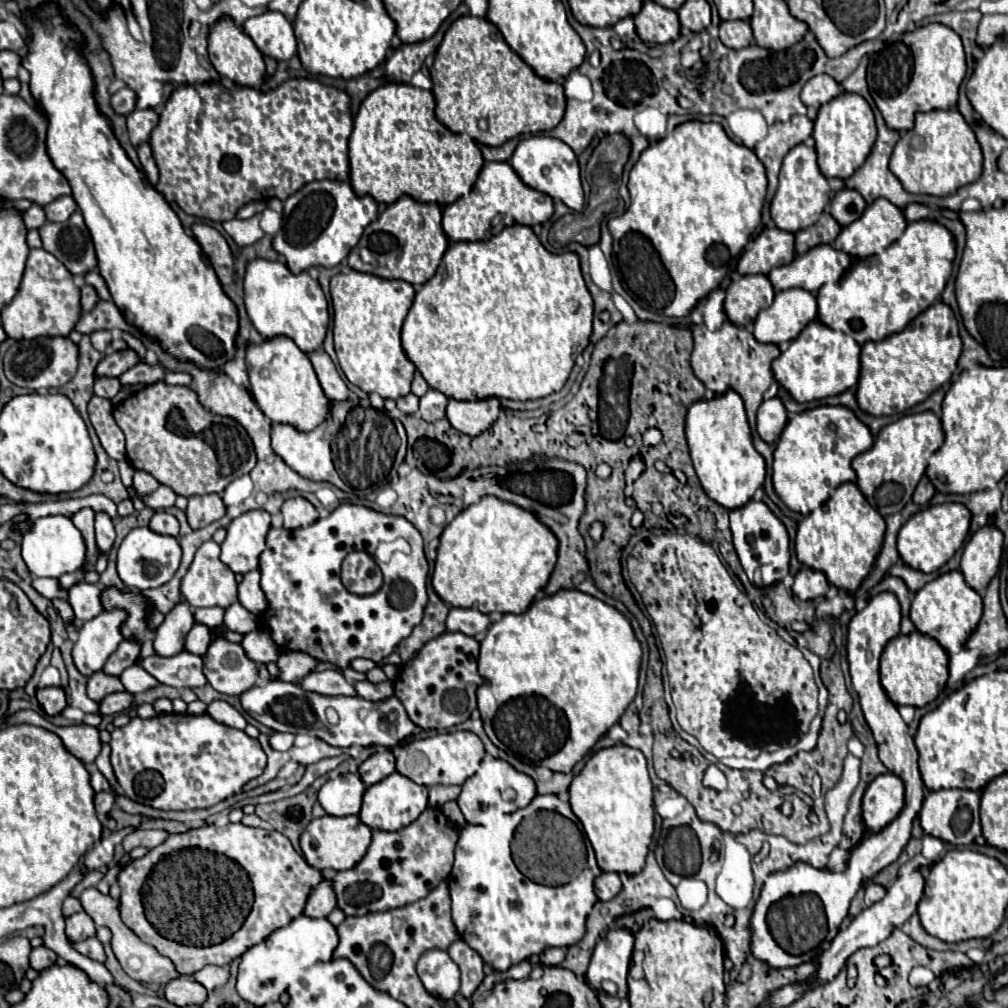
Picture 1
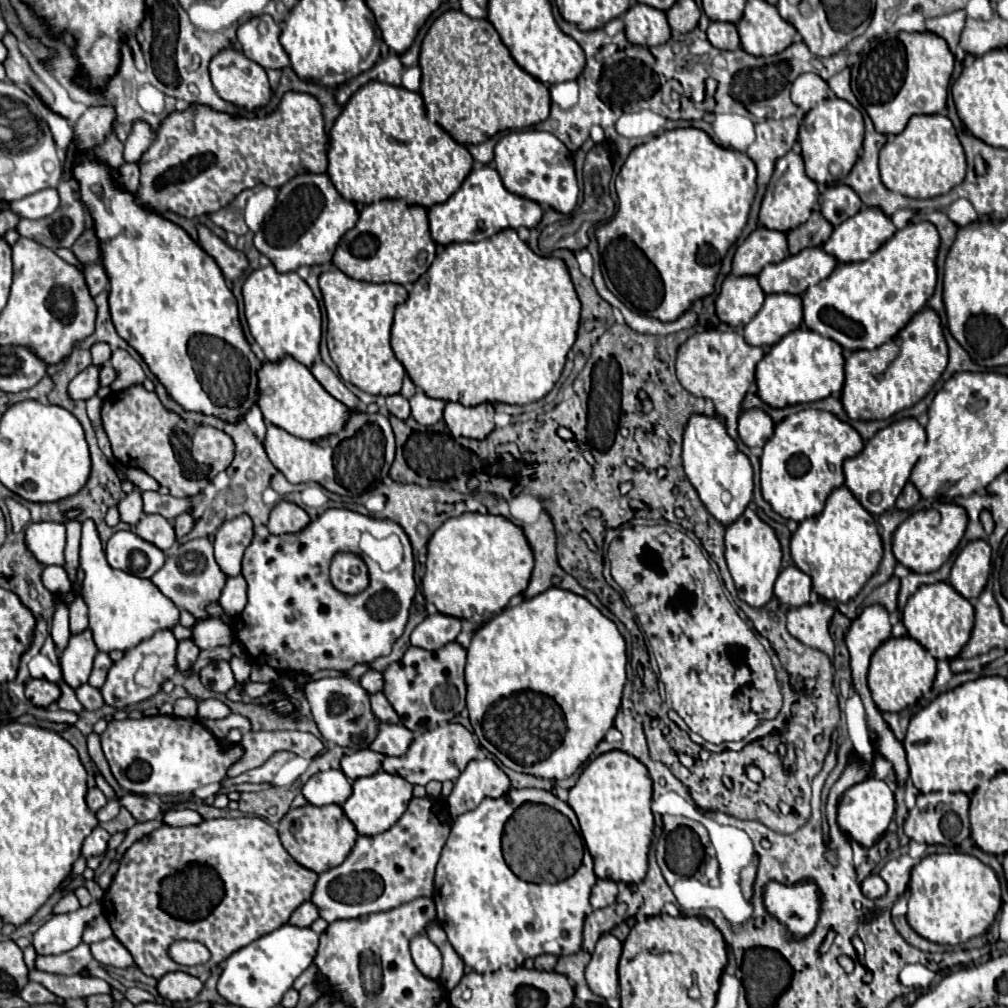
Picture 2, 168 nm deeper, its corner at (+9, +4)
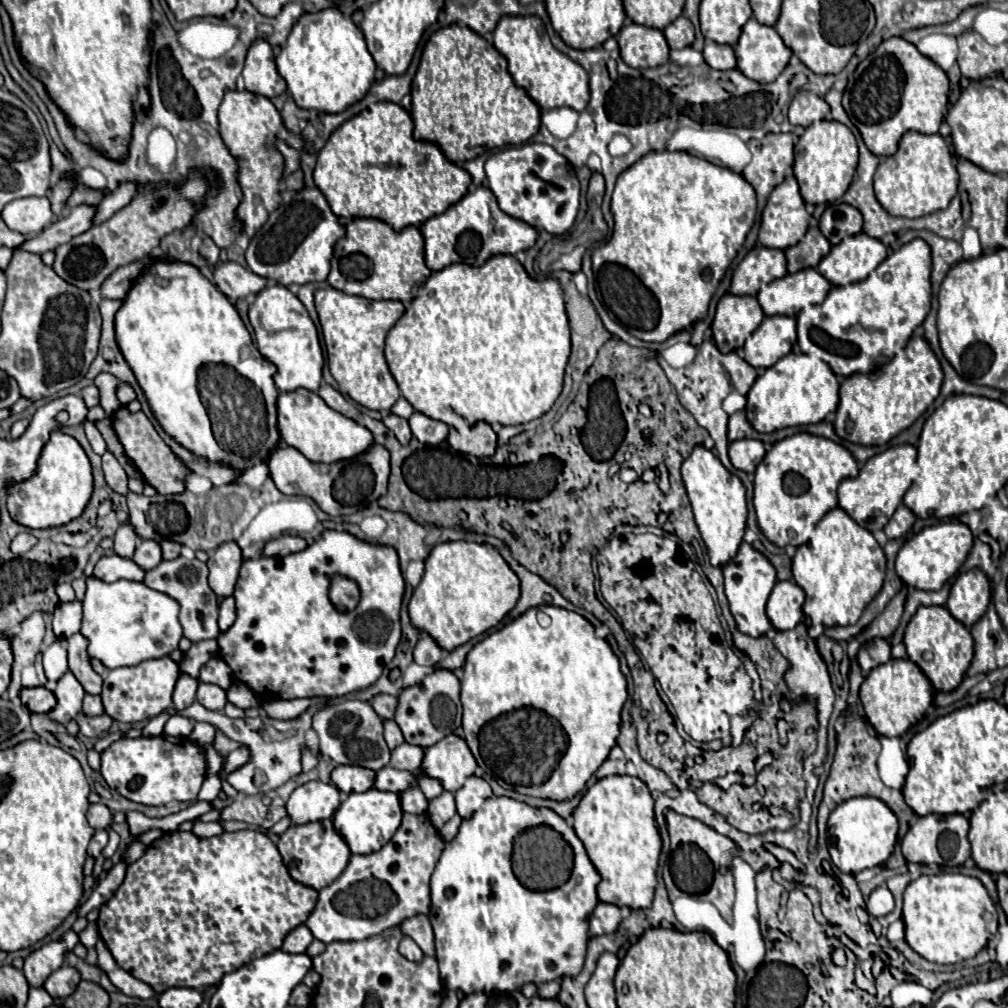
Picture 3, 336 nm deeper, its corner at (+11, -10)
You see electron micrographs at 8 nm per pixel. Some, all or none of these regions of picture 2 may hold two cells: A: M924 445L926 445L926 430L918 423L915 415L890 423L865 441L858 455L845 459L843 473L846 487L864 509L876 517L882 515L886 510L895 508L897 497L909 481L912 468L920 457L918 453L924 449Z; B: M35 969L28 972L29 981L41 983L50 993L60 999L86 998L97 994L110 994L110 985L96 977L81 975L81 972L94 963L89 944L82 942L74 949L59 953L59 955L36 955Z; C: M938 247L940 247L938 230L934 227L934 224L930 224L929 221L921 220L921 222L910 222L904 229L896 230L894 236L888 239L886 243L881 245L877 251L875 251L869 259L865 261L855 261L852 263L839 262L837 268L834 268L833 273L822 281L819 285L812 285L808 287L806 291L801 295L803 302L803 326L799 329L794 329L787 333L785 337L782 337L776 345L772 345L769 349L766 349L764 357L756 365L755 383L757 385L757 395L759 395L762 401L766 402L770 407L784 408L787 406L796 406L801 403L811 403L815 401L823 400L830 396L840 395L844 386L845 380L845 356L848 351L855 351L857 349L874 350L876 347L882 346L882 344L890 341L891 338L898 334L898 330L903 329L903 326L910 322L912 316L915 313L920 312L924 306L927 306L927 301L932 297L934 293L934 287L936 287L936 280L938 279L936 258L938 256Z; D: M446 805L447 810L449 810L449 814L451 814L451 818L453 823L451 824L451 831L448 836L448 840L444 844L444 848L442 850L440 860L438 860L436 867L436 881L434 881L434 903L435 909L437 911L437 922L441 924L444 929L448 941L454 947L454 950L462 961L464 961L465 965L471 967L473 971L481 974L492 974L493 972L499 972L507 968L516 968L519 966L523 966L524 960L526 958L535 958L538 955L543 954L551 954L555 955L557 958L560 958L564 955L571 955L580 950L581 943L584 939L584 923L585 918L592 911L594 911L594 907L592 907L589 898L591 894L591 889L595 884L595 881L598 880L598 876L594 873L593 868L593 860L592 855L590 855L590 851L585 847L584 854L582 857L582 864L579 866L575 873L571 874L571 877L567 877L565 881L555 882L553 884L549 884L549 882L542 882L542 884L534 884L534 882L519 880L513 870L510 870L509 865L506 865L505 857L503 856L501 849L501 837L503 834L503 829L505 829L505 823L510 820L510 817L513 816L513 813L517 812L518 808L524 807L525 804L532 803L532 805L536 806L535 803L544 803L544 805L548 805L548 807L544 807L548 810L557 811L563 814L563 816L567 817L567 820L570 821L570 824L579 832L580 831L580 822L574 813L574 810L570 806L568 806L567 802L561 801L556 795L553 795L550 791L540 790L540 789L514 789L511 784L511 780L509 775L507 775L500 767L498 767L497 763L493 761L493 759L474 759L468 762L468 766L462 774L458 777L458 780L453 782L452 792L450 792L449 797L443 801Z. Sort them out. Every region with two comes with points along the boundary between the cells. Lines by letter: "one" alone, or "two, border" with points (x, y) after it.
A: one
B: two, border (35, 968), (45, 972), (68, 975), (80, 974)
C: two, border (804, 324), (818, 333), (833, 338), (846, 352)
D: two, border (513, 788), (497, 798), (486, 797), (471, 810), (452, 819)

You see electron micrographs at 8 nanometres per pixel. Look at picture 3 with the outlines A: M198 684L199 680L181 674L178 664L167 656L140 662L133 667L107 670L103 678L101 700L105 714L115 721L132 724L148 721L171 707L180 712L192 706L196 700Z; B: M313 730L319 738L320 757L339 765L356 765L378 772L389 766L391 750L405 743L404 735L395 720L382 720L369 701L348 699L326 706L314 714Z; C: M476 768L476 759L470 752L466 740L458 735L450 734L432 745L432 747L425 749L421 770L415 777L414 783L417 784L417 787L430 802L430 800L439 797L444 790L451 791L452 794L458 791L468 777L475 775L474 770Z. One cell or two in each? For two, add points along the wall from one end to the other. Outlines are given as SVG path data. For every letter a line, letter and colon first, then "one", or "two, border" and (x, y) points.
A: two, border (181, 674), (173, 687), (173, 706)
B: two, border (383, 720), (382, 734), (385, 743), (391, 749)
C: two, border (420, 771), (437, 778), (445, 789)

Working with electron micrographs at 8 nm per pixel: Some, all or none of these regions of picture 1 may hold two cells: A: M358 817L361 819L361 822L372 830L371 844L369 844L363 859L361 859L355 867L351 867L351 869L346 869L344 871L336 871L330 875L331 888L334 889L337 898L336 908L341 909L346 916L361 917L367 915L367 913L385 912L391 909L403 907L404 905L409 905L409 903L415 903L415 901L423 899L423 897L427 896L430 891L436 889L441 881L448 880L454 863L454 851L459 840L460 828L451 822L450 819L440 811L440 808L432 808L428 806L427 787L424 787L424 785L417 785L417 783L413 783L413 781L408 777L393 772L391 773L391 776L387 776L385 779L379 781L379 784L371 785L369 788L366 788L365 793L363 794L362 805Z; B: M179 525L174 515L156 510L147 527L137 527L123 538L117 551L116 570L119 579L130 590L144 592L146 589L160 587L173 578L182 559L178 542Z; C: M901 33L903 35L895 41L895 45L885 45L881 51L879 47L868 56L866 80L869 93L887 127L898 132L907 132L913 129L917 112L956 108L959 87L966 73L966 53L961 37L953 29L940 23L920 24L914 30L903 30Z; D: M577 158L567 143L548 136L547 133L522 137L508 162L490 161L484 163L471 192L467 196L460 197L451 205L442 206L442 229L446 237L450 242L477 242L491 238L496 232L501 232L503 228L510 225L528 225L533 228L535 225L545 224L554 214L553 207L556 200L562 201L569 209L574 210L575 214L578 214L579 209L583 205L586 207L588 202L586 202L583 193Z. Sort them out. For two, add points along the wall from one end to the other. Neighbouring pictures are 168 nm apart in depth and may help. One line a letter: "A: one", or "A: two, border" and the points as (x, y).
A: two, border (427, 805), (416, 819), (397, 830), (372, 830)
B: two, border (148, 525), (155, 532), (177, 538)
C: one
D: two, border (508, 161), (508, 164), (525, 184), (544, 192), (554, 201)

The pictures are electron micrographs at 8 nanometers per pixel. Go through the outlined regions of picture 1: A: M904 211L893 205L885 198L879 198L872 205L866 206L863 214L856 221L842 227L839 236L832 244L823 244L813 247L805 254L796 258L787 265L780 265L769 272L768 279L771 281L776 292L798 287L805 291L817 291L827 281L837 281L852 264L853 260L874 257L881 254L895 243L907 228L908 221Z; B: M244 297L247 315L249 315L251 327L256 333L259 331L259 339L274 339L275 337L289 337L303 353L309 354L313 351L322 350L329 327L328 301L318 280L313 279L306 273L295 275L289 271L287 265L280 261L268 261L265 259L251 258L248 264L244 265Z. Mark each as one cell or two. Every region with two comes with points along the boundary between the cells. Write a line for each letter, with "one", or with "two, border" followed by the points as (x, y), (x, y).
A: two, border (831, 246), (841, 249), (853, 259)
B: one

